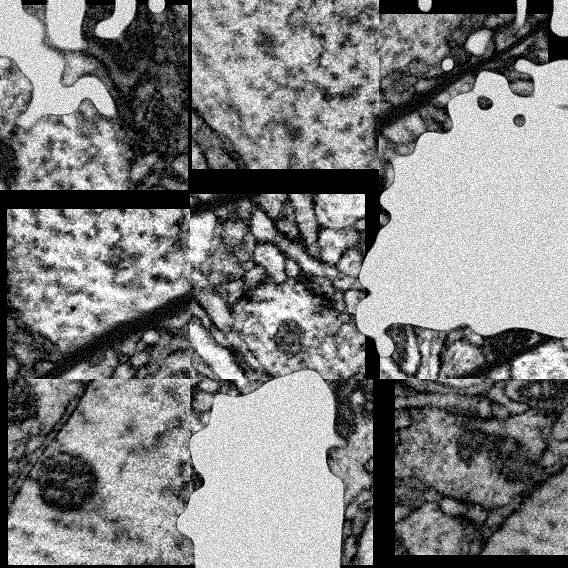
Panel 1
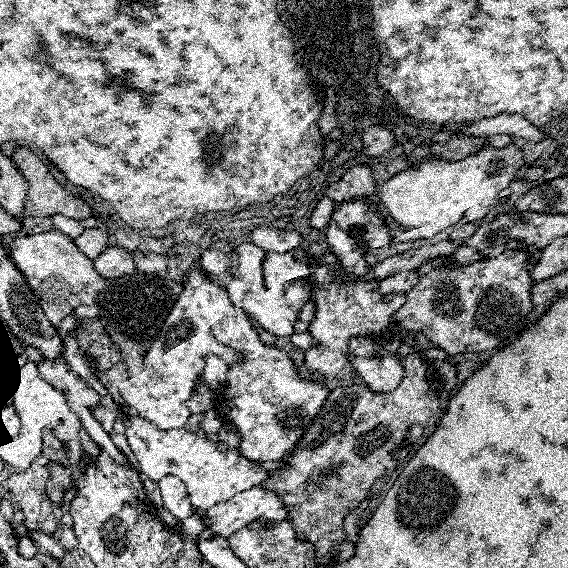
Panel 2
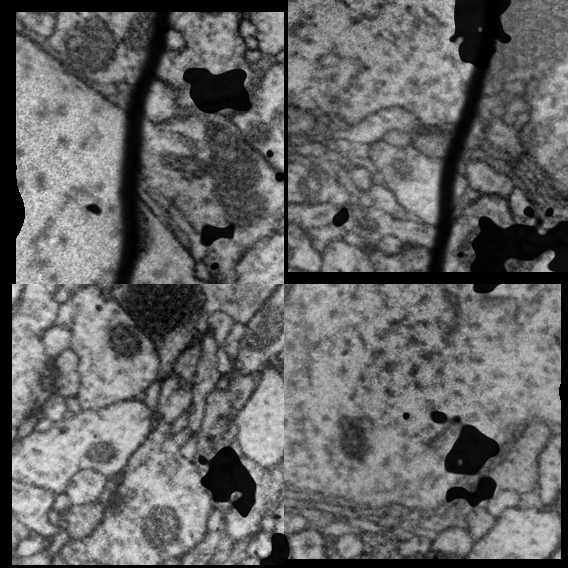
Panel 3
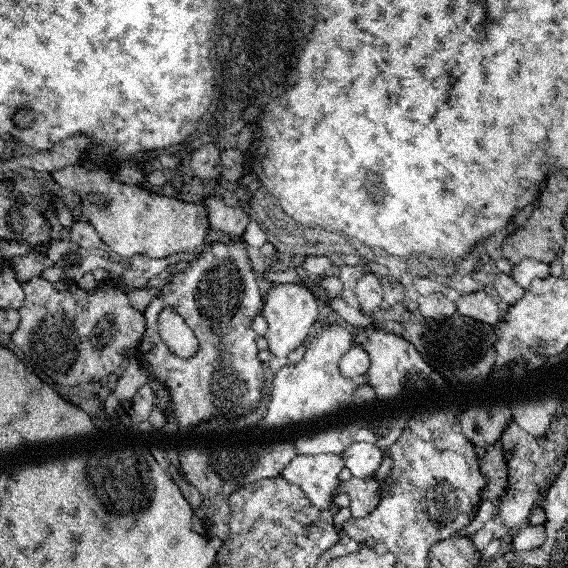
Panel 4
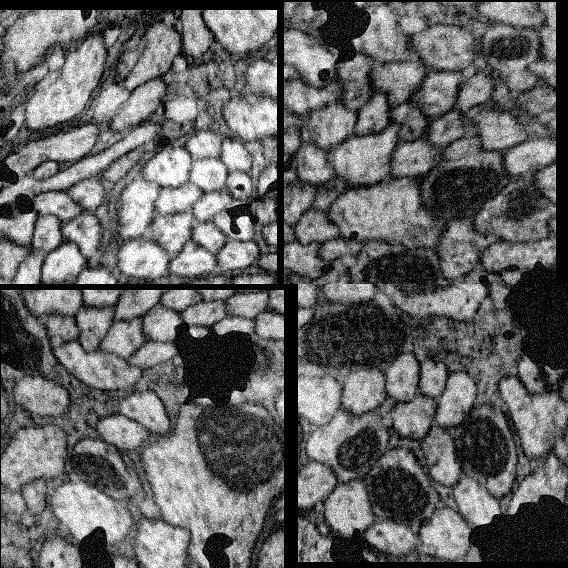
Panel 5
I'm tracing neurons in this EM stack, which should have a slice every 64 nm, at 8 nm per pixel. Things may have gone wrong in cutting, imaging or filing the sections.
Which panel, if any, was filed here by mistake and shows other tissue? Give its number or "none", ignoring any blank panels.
5

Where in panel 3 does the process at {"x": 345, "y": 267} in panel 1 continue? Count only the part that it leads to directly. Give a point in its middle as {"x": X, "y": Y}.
{"x": 87, "y": 486}

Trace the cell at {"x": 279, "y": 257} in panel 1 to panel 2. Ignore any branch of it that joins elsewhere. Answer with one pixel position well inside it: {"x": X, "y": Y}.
{"x": 91, "y": 449}

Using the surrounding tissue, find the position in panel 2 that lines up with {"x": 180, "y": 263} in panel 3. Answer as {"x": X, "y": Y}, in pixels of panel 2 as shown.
{"x": 368, "y": 540}

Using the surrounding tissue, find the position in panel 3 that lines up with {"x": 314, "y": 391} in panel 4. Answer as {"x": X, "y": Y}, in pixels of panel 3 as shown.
{"x": 20, "y": 359}

